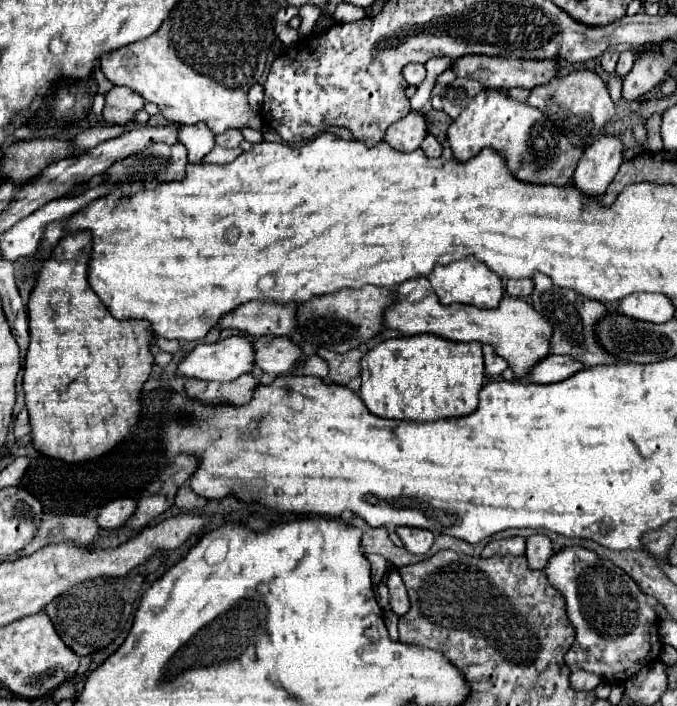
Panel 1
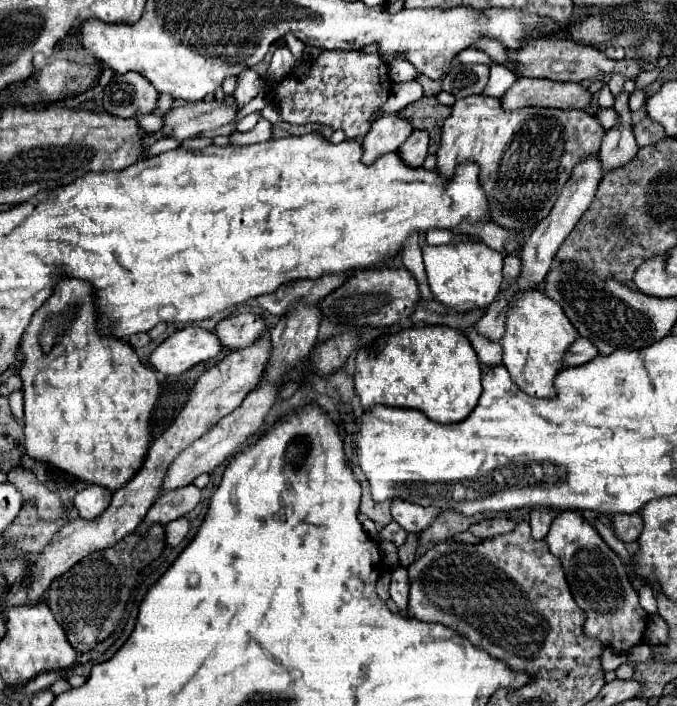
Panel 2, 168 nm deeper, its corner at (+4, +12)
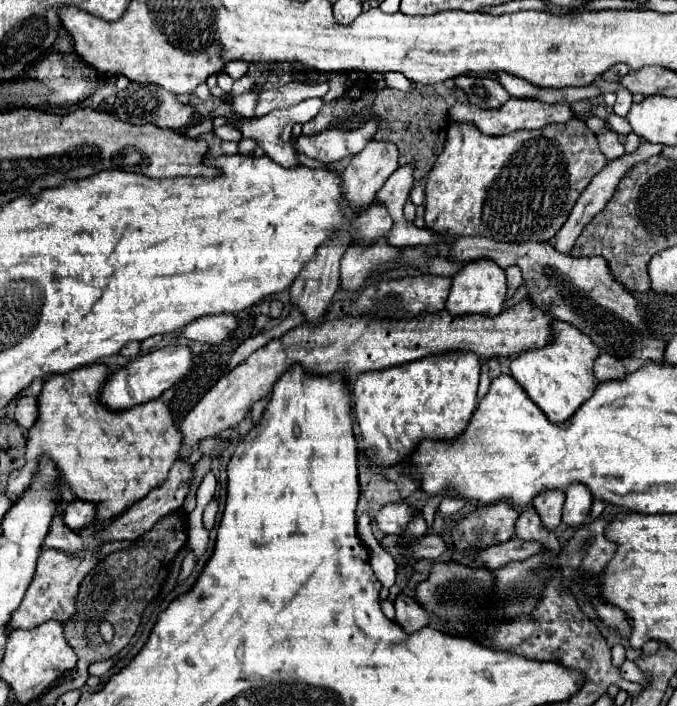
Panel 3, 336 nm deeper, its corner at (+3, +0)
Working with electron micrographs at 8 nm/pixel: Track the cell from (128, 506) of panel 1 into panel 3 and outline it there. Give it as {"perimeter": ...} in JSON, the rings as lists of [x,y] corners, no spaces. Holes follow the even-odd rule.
{"perimeter":[[[73,500],[63,512],[63,522],[73,530],[83,530],[95,522],[95,506],[83,500]]]}

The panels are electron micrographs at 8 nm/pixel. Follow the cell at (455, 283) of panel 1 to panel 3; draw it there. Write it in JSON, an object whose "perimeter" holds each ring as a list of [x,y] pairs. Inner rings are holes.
{"perimeter":[[[479,258],[479,260],[467,262],[457,274],[451,276],[451,290],[449,290],[445,308],[447,312],[451,312],[451,316],[469,316],[469,314],[497,316],[503,308],[505,294],[507,294],[505,272],[493,260]]]}

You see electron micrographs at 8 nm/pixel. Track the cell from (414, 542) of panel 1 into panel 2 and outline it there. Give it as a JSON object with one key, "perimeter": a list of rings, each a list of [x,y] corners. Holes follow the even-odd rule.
{"perimeter":[[[394,500],[390,510],[392,510],[392,518],[406,532],[412,532],[412,534],[426,530],[434,522],[434,518],[440,514],[440,510],[436,506],[420,506],[420,504],[412,504],[408,500]]]}

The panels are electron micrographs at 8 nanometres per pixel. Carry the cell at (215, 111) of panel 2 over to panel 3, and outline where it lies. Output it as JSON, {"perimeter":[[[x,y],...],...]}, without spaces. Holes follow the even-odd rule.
{"perimeter":[[[309,98],[309,100],[303,100],[301,104],[297,106],[291,106],[291,108],[281,108],[281,110],[273,110],[261,118],[243,118],[239,114],[235,114],[237,118],[227,118],[227,124],[235,130],[241,132],[243,138],[249,138],[249,140],[255,140],[259,144],[259,148],[265,150],[265,154],[269,154],[273,160],[277,160],[279,164],[283,166],[293,166],[293,164],[299,164],[297,156],[295,156],[295,150],[289,146],[289,138],[291,138],[291,128],[295,122],[299,124],[305,124],[309,122],[323,106],[323,100],[321,98]]]}

